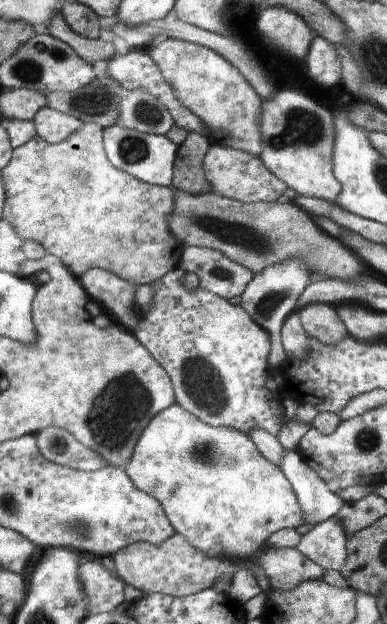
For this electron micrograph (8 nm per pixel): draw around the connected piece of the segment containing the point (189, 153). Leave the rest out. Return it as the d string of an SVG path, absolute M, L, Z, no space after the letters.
M189 132L187 139L178 146L172 187L189 195L210 193L210 183L206 182L202 163L211 142L199 132Z

